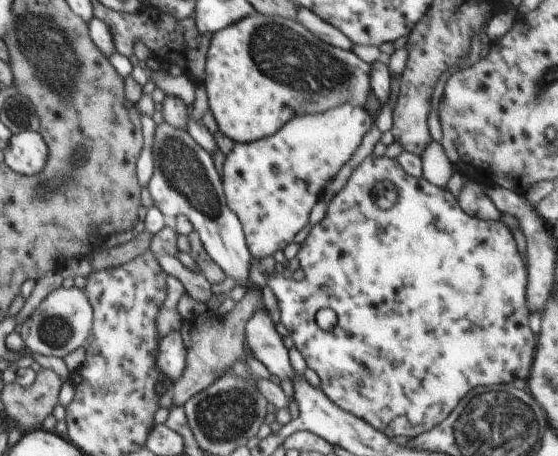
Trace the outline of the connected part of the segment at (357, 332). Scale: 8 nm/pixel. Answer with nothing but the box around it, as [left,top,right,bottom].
[268,156,536,437]

